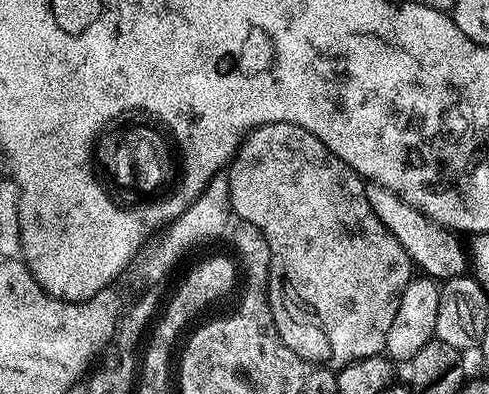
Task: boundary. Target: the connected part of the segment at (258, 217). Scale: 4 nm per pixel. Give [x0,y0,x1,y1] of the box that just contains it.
[225,123,413,369]

